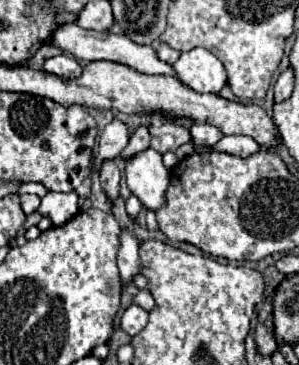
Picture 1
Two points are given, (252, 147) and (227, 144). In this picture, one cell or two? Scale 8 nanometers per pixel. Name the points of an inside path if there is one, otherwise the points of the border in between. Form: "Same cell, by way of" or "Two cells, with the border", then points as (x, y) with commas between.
Same cell, by way of (246, 144)

